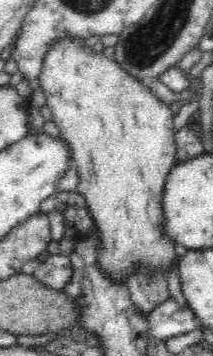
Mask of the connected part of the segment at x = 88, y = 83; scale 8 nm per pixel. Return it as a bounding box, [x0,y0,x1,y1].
[38,34,181,281]

